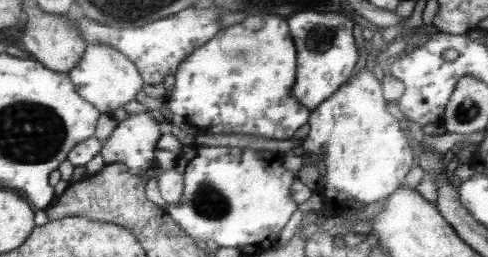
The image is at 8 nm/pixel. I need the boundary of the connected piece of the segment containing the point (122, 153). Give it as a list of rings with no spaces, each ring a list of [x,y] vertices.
[[[147,112],[130,115],[119,123],[112,138],[103,143],[101,155],[106,165],[123,163],[141,176],[157,161],[160,137],[160,123]]]

